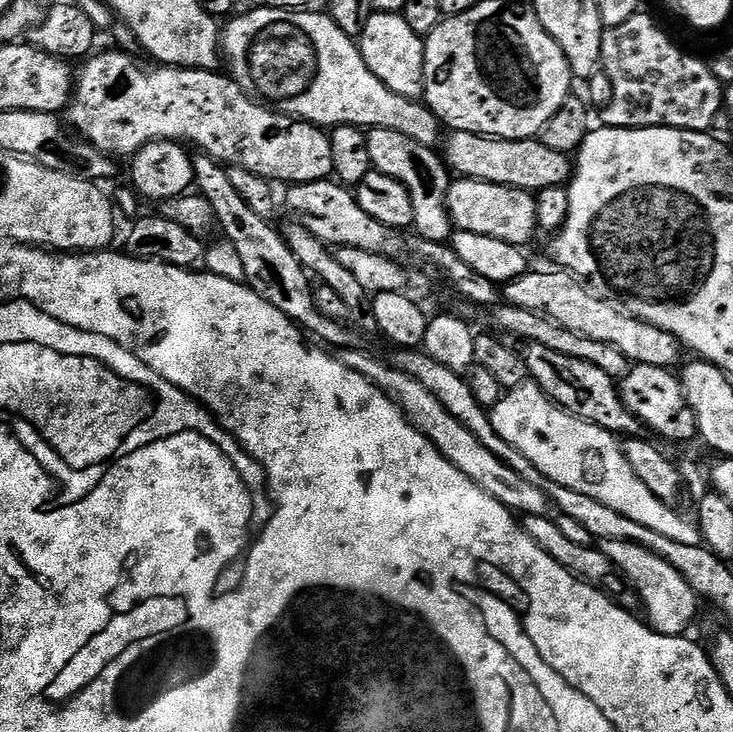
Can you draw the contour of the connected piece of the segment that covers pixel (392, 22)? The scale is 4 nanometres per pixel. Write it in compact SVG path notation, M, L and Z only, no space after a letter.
M373 11L358 38L360 53L370 70L394 94L420 100L424 94L424 40L410 30L404 15L398 12Z

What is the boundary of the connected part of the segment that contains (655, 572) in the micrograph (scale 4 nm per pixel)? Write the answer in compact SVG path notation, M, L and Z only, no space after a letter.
M602 540L598 547L602 554L606 554L613 569L634 589L639 603L648 607L646 620L653 630L667 636L683 636L689 631L687 628L696 616L698 593L682 574L678 574L678 570L674 570L674 566L670 566L670 562L629 540Z

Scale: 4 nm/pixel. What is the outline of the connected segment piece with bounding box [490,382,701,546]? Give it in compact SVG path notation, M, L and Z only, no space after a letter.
M534 382L519 384L517 388L505 391L500 401L490 409L492 425L510 446L522 450L532 465L546 478L554 478L578 494L587 494L594 502L626 514L633 522L646 526L646 530L655 530L657 534L670 538L670 542L682 542L686 546L701 543L700 529L691 519L680 520L677 510L671 504L664 504L649 488L642 478L630 470L626 462L621 441L604 428L599 428L589 420L579 420L567 412L543 392Z

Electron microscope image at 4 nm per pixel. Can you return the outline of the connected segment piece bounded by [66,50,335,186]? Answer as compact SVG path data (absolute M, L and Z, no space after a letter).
M97 51L95 54L87 57L87 59L79 65L81 68L78 68L78 75L74 80L72 99L69 100L66 109L67 127L75 130L81 137L83 137L83 139L87 140L88 143L93 144L98 150L108 153L108 155L113 158L121 158L120 156L131 158L136 155L137 150L146 144L152 143L153 140L174 140L177 142L183 142L185 145L191 146L193 149L196 147L196 150L199 150L203 155L212 156L225 166L250 170L250 174L258 174L269 182L277 182L276 180L281 180L281 182L284 183L284 186L305 184L306 182L318 182L319 180L329 179L329 177L333 175L335 168L333 151L331 149L331 138L325 129L309 121L298 120L291 116L286 116L279 110L273 110L271 107L257 102L251 95L248 97L247 94L244 93L247 91L245 91L237 81L233 80L231 75L225 74L223 71L220 73L220 70L209 70L207 68L173 68L171 66L152 66L156 68L143 68L143 66L132 57L132 54L129 54L127 51L111 51L112 52Z

